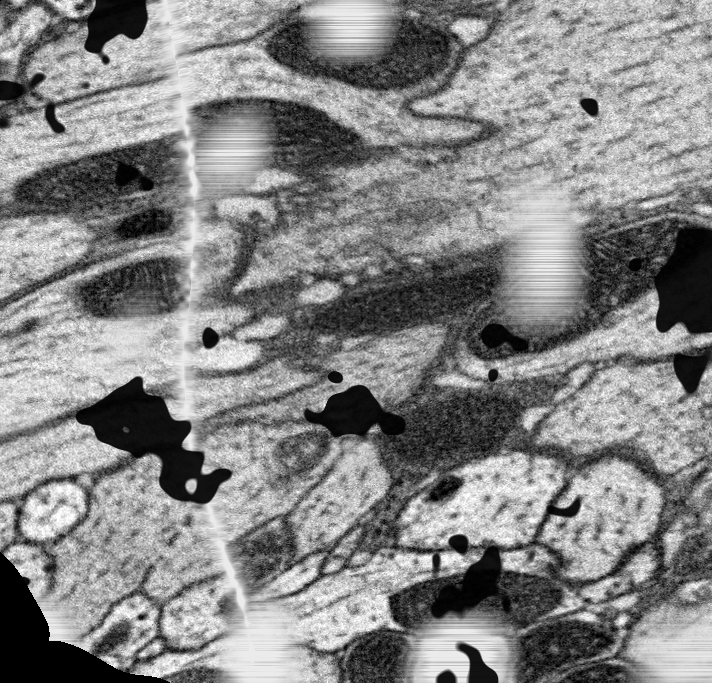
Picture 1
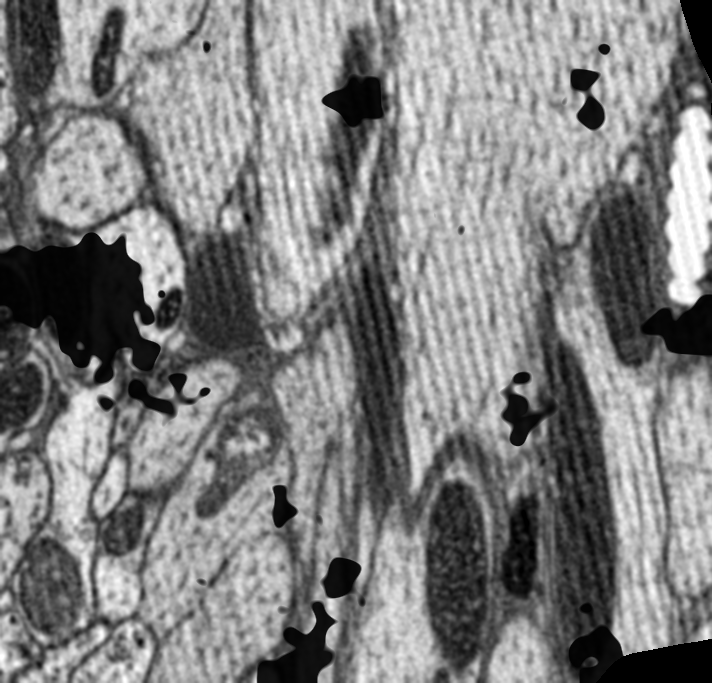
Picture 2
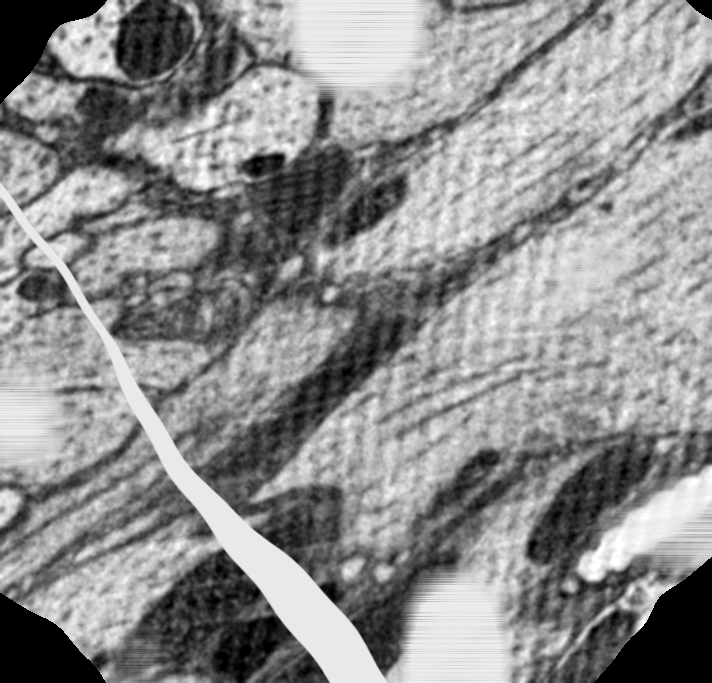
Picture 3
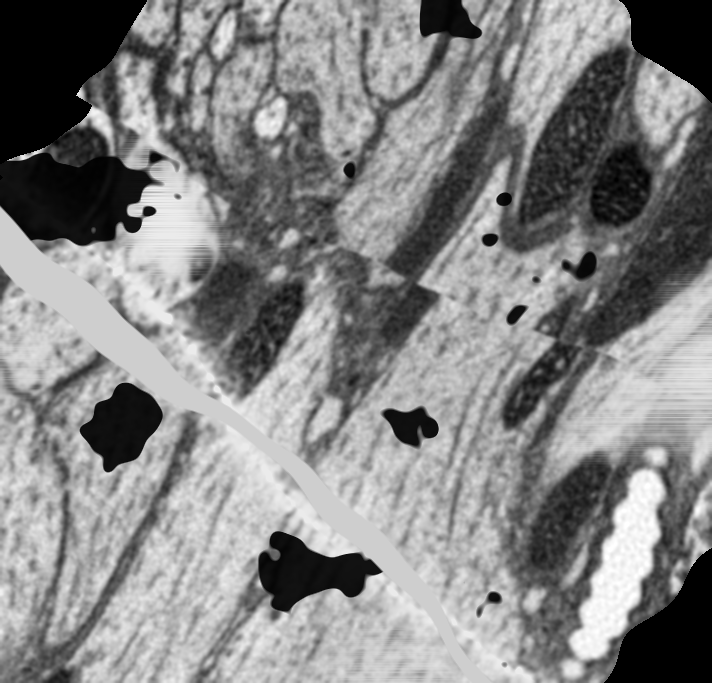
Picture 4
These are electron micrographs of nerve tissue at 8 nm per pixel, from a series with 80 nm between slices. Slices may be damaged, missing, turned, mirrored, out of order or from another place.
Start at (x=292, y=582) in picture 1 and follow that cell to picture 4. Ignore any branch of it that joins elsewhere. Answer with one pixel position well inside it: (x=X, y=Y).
(x=223, y=39)

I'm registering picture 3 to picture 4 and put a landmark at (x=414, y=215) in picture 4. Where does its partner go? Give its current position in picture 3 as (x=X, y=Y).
(x=264, y=409)

